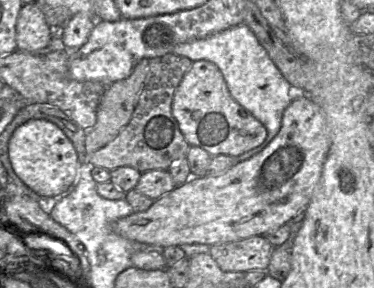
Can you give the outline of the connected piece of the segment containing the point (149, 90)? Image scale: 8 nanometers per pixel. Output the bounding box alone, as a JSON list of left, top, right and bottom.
[89,53,193,173]

